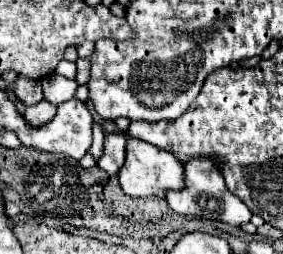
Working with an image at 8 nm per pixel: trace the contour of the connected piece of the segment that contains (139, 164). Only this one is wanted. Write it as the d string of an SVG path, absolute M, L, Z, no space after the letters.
M128 141L126 143L126 165L120 173L120 185L122 191L130 197L164 197L166 191L178 191L184 189L184 165L174 159L164 149L158 149L154 145L146 145L146 141Z

